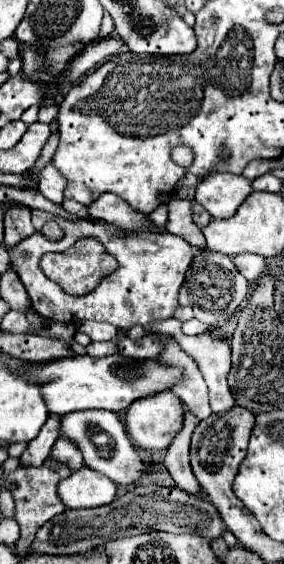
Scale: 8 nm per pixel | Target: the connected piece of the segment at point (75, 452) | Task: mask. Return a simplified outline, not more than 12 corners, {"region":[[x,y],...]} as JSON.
{"region":[[58,437],[52,457],[72,471],[84,467],[80,449]]}

